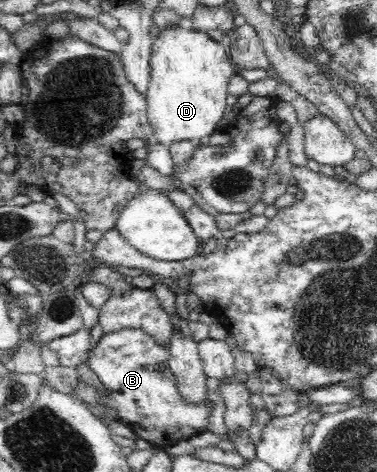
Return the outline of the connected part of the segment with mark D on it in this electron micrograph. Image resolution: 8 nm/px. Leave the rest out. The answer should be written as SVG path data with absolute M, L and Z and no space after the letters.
M172 25L165 29L160 28L160 35L153 40L150 67L151 80L145 96L148 118L154 132L152 141L168 149L171 144L181 142L208 146L210 137L218 131L218 122L226 111L229 79L237 73L237 67L230 61L226 49L202 31Z

